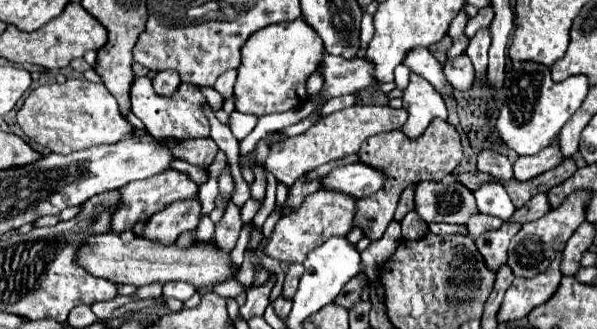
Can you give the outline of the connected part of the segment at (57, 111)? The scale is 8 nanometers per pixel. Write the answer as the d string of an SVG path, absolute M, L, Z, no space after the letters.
M67 80L63 84L35 88L17 112L17 122L25 136L57 154L69 154L101 144L117 144L135 130L133 124L121 116L111 92L103 84L93 84L89 80Z

